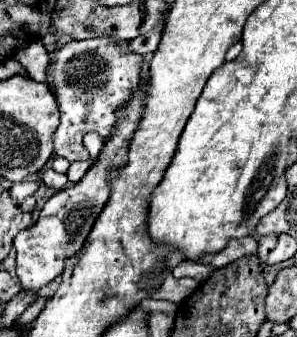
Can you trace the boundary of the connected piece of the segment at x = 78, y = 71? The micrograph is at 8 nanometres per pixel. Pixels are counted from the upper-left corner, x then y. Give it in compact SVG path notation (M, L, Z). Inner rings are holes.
M96 37L86 41L72 41L66 45L60 45L54 53L54 63L50 63L50 79L56 85L56 101L60 107L60 127L54 133L54 151L58 157L72 161L88 161L88 149L82 143L82 137L90 131L96 131L100 135L110 135L116 123L116 109L128 103L132 93L138 89L140 83L140 71L144 67L144 57L130 53L126 41L116 41L110 37Z

